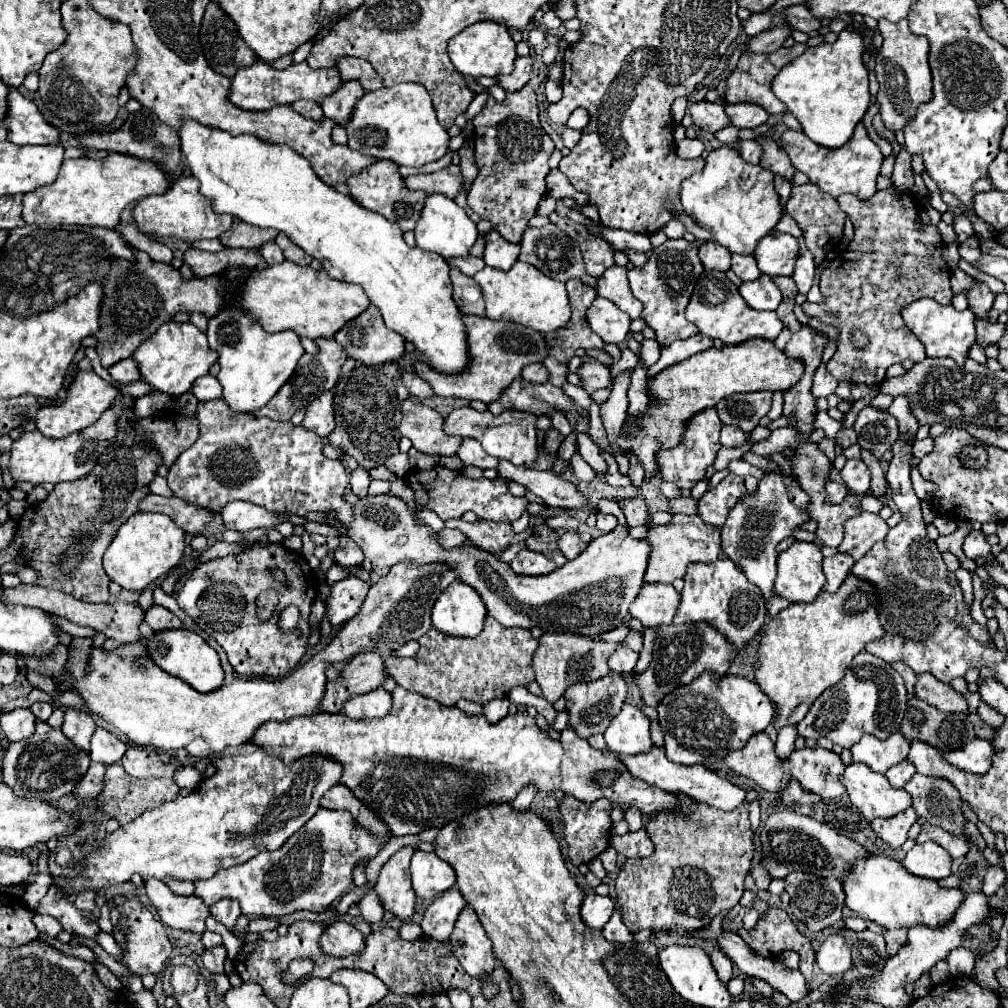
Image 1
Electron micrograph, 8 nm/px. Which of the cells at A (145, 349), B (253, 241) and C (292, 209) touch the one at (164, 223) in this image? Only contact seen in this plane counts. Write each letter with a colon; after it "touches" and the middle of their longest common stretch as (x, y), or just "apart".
A: apart
B: touches (225, 230)
C: touches (206, 196)

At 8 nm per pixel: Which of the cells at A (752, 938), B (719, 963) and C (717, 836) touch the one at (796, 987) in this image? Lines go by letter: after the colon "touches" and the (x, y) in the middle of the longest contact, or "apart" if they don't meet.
A: touches (753, 950)
B: touches (727, 956)
C: touches (704, 926)

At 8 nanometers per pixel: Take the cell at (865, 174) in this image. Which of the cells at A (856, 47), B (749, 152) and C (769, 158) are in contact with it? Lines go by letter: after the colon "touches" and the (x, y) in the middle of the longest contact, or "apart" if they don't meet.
A: touches (827, 146)
B: apart
C: touches (788, 157)

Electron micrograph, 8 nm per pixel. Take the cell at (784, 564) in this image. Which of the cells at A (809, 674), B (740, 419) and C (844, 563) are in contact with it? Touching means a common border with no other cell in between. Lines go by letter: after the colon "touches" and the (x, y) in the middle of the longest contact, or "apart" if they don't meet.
A: touches (807, 601)
B: apart
C: touches (823, 574)

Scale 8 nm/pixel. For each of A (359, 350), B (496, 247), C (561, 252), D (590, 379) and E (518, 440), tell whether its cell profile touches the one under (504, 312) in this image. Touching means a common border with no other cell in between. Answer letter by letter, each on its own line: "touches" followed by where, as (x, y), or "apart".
A: apart
B: touches (500, 268)
C: touches (541, 271)
D: apart
E: apart

